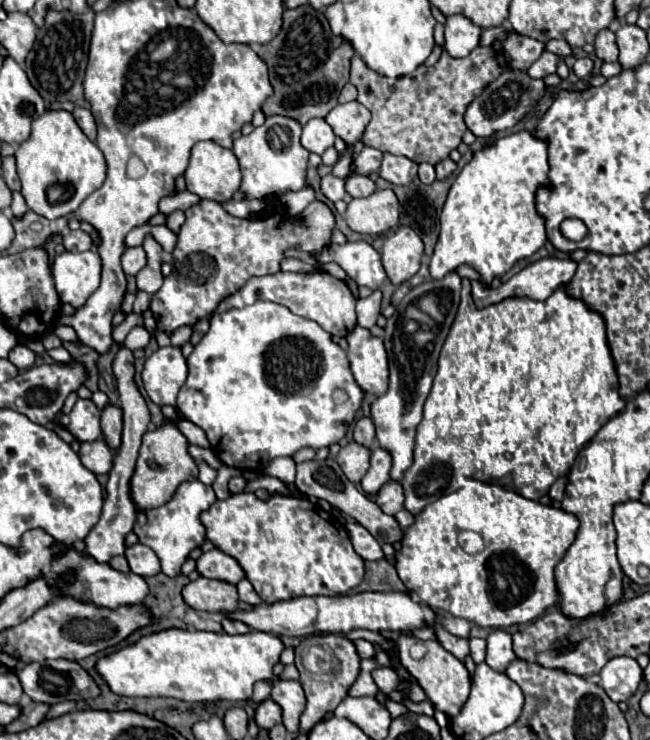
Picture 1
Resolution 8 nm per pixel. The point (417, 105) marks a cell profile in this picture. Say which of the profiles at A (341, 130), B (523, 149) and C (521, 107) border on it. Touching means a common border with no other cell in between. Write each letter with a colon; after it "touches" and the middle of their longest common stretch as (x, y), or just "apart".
A: touches (370, 116)
B: apart
C: touches (478, 95)

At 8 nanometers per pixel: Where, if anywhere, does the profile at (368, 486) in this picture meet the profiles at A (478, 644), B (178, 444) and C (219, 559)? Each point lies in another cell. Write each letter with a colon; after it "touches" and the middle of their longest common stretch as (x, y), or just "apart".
A: apart
B: apart
C: apart

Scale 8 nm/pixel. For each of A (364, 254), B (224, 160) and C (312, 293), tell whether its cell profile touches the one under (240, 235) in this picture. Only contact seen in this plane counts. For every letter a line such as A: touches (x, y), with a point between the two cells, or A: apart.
A: touches (321, 250)
B: touches (211, 199)
C: touches (243, 286)

